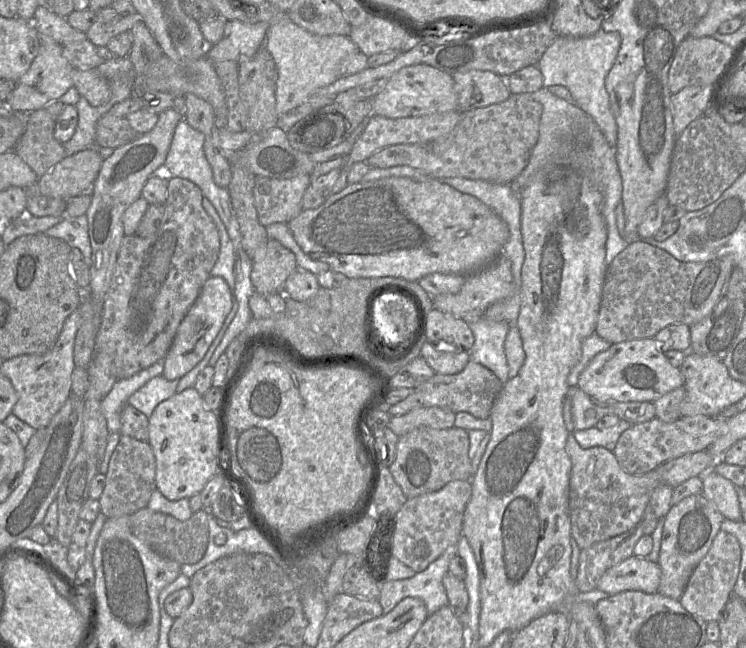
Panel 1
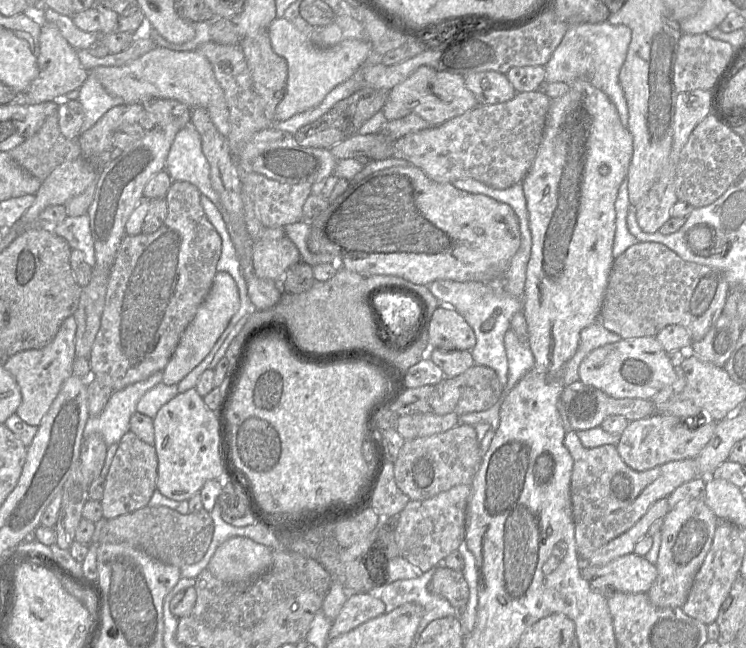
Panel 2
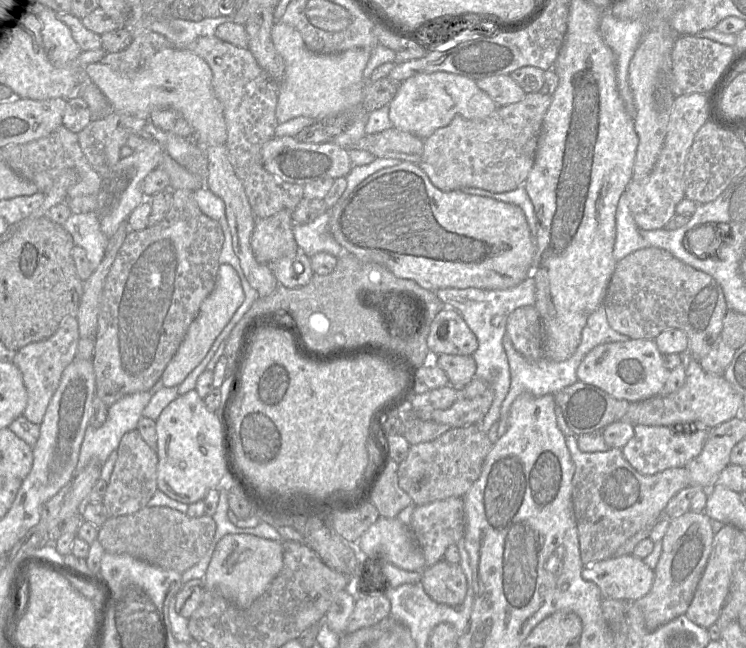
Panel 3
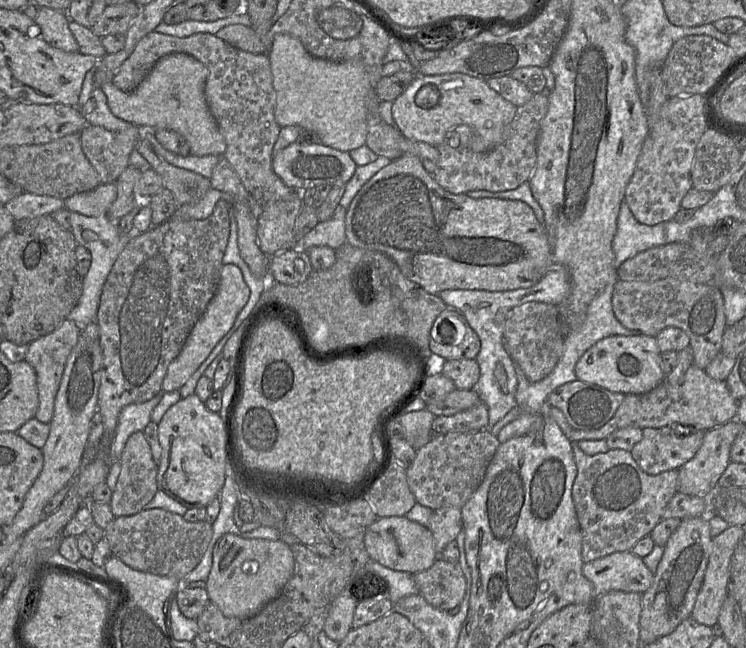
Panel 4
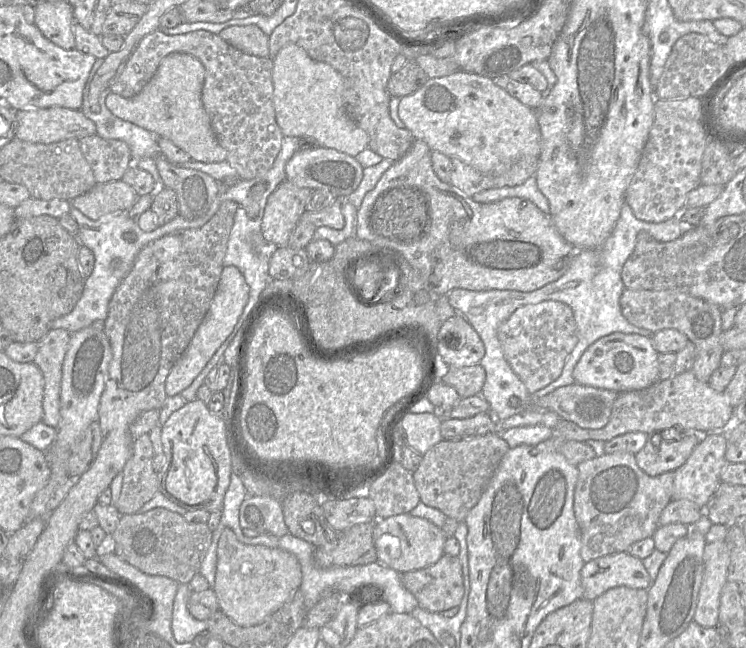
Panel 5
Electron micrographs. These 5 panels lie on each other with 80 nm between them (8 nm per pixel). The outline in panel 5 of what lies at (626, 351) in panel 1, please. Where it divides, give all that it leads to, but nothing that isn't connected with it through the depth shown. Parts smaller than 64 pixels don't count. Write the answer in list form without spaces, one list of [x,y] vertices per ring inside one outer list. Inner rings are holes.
[[[614,332],[591,344],[574,367],[576,383],[622,393],[645,389],[659,380],[658,352],[652,337]]]

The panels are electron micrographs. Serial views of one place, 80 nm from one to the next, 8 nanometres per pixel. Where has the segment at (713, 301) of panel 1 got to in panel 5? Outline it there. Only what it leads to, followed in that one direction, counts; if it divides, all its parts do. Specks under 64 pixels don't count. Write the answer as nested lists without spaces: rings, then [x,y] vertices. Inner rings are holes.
[[[625,288],[620,297],[620,307],[623,316],[634,326],[652,333],[664,329],[676,329],[685,334],[696,348],[696,356],[691,370],[699,381],[708,383],[713,372],[720,367],[724,352],[720,342],[723,332],[723,309],[717,305],[673,290],[655,291]]]

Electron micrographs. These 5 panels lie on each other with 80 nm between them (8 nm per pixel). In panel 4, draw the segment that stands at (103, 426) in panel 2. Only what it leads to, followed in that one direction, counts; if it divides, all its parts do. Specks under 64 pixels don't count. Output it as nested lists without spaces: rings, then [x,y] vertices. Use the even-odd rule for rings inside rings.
[[[162,393],[142,403],[125,406],[118,417],[118,423],[108,448],[110,461],[119,460],[128,437],[137,431],[143,431],[151,421],[151,412],[161,400]]]

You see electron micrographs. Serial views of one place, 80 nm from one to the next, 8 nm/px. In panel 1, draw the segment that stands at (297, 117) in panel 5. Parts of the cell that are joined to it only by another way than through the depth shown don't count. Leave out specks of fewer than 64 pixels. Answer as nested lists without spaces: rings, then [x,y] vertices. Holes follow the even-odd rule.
[[[288,16],[270,23],[264,48],[273,57],[277,69],[276,111],[285,114],[304,103],[317,89],[327,86],[340,76],[340,63],[359,48],[345,35],[320,36],[292,22]]]

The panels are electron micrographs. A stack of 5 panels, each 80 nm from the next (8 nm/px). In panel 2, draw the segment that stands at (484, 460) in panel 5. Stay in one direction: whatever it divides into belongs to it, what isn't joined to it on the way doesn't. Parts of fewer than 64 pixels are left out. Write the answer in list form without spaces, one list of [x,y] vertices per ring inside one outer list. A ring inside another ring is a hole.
[[[458,424],[450,430],[427,437],[413,440],[405,440],[398,458],[394,463],[395,481],[399,489],[406,494],[410,500],[426,500],[448,491],[457,485],[471,485],[478,472],[483,458],[480,442],[477,440],[475,428],[468,424]]]

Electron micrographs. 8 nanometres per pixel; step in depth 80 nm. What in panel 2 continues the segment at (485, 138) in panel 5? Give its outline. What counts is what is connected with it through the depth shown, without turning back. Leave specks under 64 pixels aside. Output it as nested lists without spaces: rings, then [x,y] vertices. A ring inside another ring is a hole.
[[[420,66],[404,81],[388,91],[382,112],[387,121],[415,114],[427,121],[430,127],[433,127],[460,116],[477,106],[477,100],[466,87],[463,75]]]

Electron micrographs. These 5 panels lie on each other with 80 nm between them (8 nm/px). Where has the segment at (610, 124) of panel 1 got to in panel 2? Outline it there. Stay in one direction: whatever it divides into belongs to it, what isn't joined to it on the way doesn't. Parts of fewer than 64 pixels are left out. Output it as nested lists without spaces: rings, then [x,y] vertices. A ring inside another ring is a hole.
[[[607,20],[599,23],[569,24],[560,44],[544,65],[545,82],[570,83],[577,78],[587,79],[608,95],[616,106],[623,125],[628,123],[628,106],[619,82],[619,72],[625,61],[631,29],[623,24],[612,25]]]

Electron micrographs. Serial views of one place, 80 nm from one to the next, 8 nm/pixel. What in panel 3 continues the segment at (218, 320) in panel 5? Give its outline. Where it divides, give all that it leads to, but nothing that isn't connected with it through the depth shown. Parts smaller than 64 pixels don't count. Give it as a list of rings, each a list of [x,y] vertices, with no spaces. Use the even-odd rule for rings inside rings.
[[[228,264],[219,265],[213,291],[203,300],[175,355],[165,367],[160,380],[164,387],[180,385],[187,375],[204,359],[217,336],[243,303],[244,292],[235,269]]]

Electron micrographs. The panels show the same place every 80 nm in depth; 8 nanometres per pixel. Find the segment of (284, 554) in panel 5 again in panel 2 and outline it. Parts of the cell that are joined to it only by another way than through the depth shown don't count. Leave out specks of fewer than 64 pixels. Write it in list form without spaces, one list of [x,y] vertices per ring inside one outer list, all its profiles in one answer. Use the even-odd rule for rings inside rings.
[[[233,537],[222,543],[208,566],[209,572],[228,584],[248,584],[272,563],[272,550],[246,537]]]

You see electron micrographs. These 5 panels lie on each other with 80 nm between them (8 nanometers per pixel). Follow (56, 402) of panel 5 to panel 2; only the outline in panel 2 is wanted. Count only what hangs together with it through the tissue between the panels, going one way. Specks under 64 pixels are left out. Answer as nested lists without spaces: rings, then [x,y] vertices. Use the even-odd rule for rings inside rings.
[[[74,315],[67,317],[53,340],[43,348],[18,352],[9,357],[3,367],[17,381],[22,401],[16,414],[29,425],[37,426],[42,422],[50,406],[57,397],[65,380],[72,375],[75,359],[75,335],[77,323]]]

